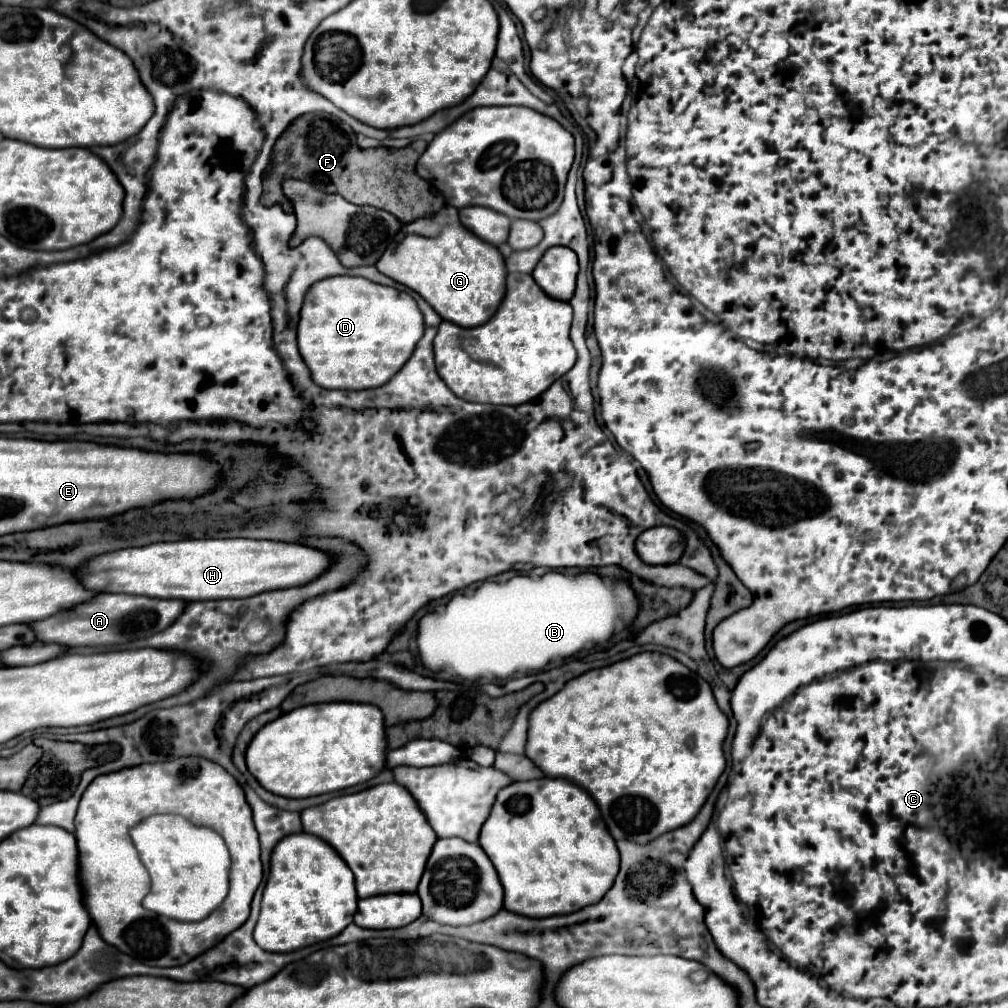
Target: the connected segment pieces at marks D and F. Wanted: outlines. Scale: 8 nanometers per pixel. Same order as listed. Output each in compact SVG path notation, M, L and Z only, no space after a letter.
M342 275L342 277L328 277L328 279L322 279L320 283L312 285L312 289L308 291L306 295L306 301L304 301L304 307L300 311L300 321L298 321L298 349L300 349L300 355L304 359L304 363L308 365L310 373L312 373L312 381L324 389L376 389L380 385L386 385L400 369L402 365L412 357L414 349L416 349L416 343L422 339L424 335L424 319L422 319L422 313L416 305L416 301L408 295L408 293L402 293L394 287L384 287L384 285L376 285L364 277L350 277L350 275Z
M324 113L302 115L300 119L296 119L282 133L282 137L274 145L272 169L270 169L270 175L264 175L262 203L266 207L281 205L284 210L288 210L291 204L285 197L282 199L282 191L280 191L282 181L284 179L304 179L308 183L314 183L318 189L322 189L326 193L342 195L346 201L350 201L354 205L374 205L378 209L384 209L388 213L392 213L394 217L398 217L402 223L412 223L416 219L424 219L424 217L436 215L444 207L444 197L430 183L426 183L424 179L420 179L416 175L416 161L426 151L426 145L428 145L426 141L414 141L414 143L410 143L404 149L384 149L384 147L378 147L378 159L376 159L376 163L374 161L370 163L370 165L378 165L378 183L370 183L368 181L368 173L360 171L360 167L362 167L362 155L358 153L358 149L354 145L354 133L352 133L352 129L348 125L336 121L334 117L324 115Z

